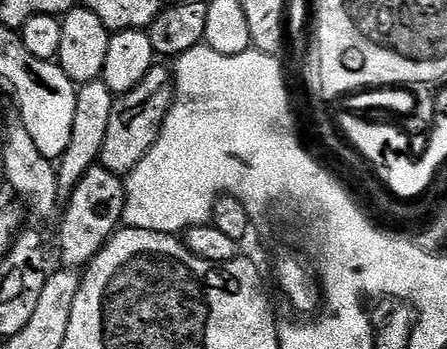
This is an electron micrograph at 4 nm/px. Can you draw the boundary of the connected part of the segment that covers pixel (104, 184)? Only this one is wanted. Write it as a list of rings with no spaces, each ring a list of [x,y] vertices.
[[[101,164],[92,167],[81,178],[80,184],[70,194],[65,203],[66,211],[61,211],[62,223],[58,226],[58,250],[62,253],[61,265],[66,268],[85,268],[90,261],[106,247],[106,242],[114,235],[115,230],[119,229],[122,222],[122,213],[126,203],[126,184],[117,174],[108,172]]]

